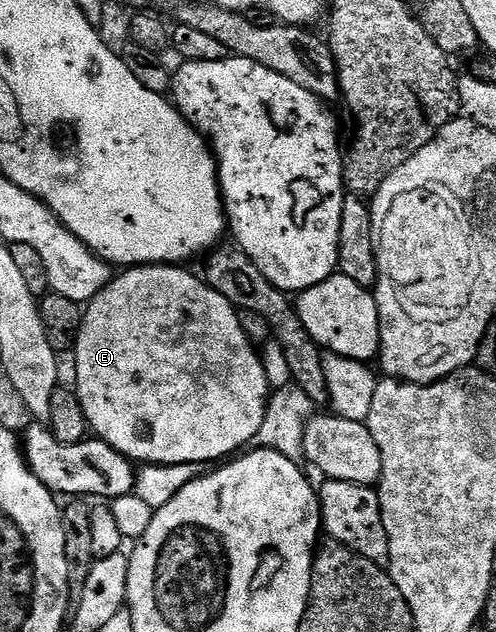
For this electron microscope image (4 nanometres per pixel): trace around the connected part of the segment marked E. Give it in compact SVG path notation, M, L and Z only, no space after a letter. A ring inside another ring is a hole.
M161 264L158 266L134 266L109 281L106 288L98 292L91 302L87 303L80 319L80 331L76 334L74 355L76 354L76 384L74 391L80 399L82 412L87 422L87 429L101 442L110 444L110 448L136 464L169 466L170 464L190 464L203 462L216 464L237 452L243 451L249 444L255 443L256 433L262 428L262 420L266 416L270 385L268 386L268 370L259 358L257 347L242 332L240 315L235 306L226 300L214 288L210 288L203 277L191 274L180 264Z

